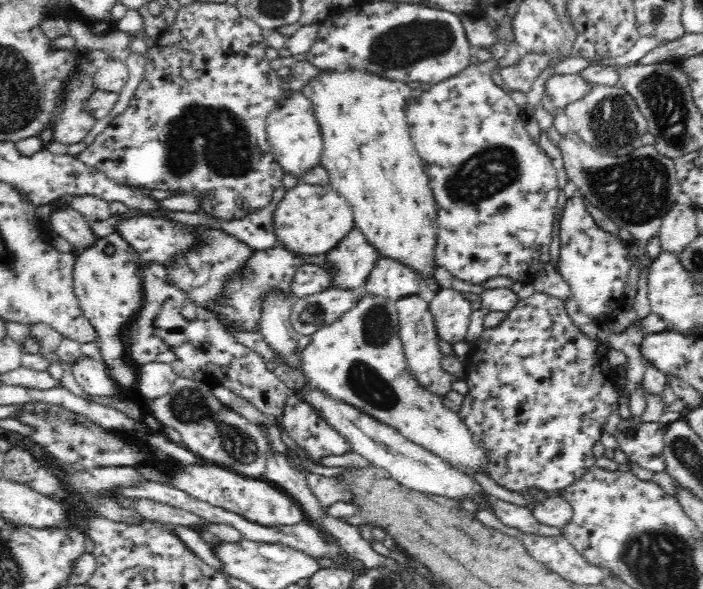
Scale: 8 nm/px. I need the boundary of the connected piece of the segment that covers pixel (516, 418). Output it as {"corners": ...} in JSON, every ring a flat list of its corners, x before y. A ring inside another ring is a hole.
{"corners":[[539,291,527,298,519,299,516,306,504,318,504,322,500,322,498,326,484,329,480,337,475,339,465,362,467,369,465,380,469,391,464,395,464,404,458,414,475,438,478,438,488,449,488,454,484,456,486,457,484,461,488,465,485,466,486,474,497,485,514,492,556,492,583,478,588,470,592,470,592,466,596,466,597,458,592,453,592,447,596,441,600,440,602,432,606,430,605,426,612,411,619,408,619,394,616,392,614,383,606,377,606,371,613,369,607,357,610,347,591,335,584,334,571,321,565,307,566,304,561,299]]}

